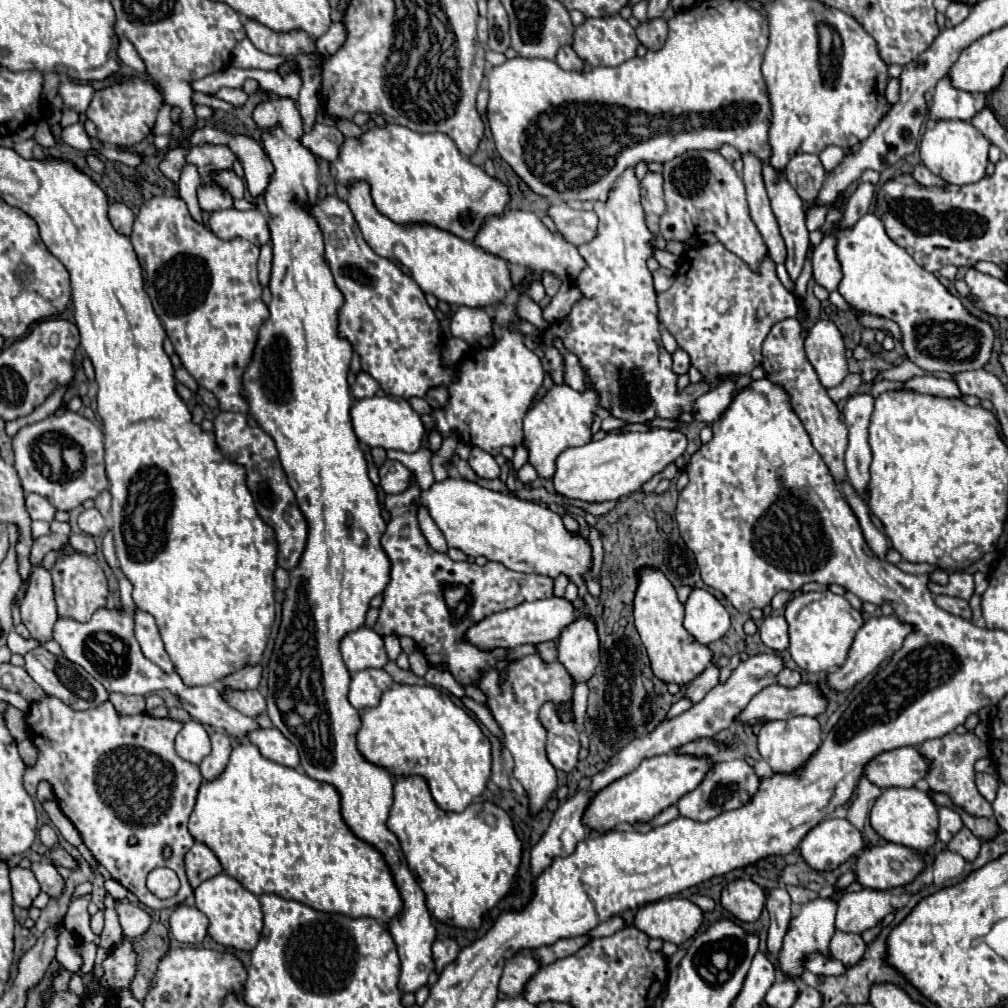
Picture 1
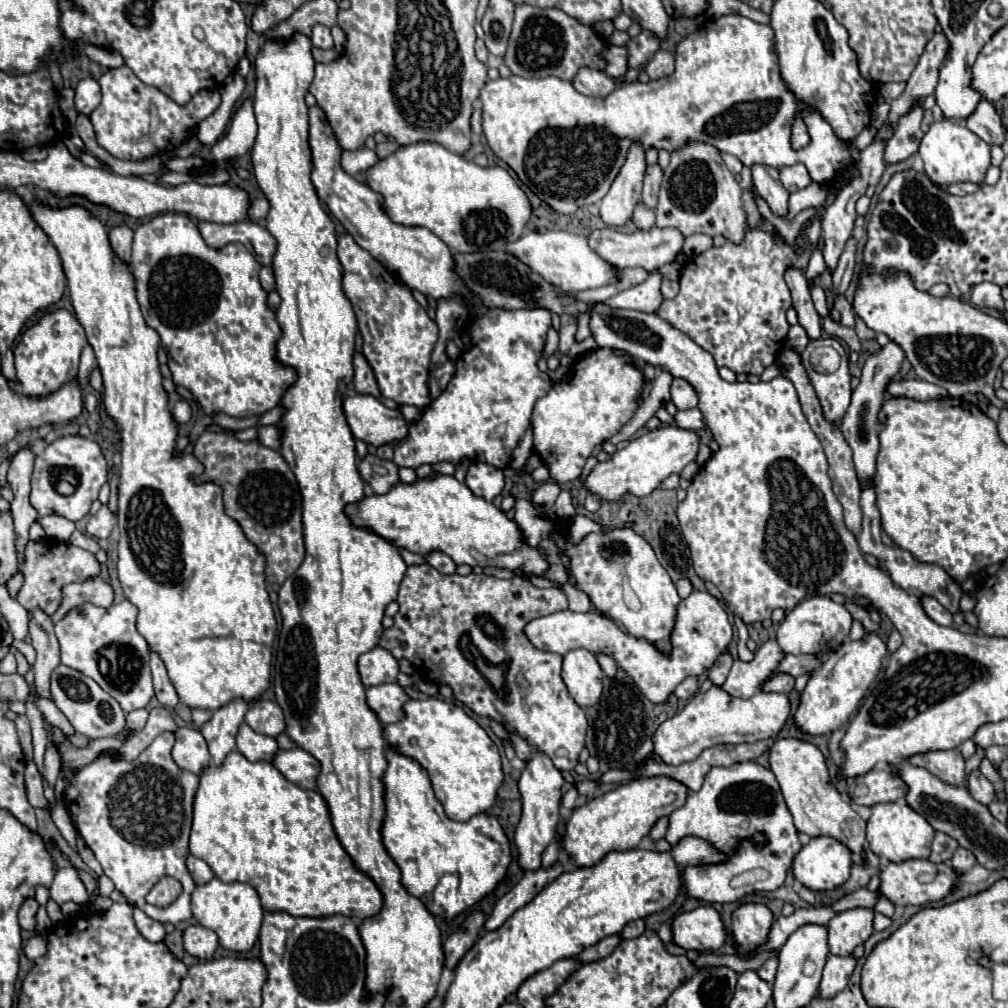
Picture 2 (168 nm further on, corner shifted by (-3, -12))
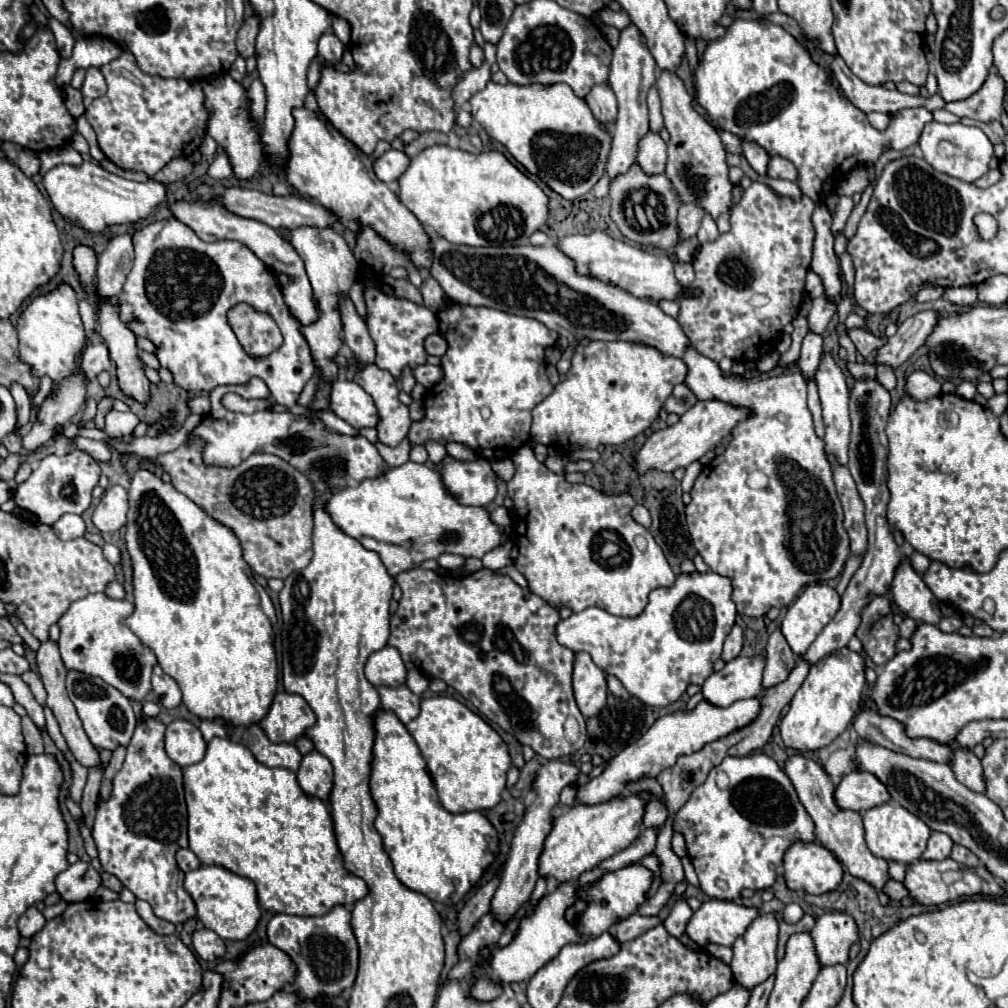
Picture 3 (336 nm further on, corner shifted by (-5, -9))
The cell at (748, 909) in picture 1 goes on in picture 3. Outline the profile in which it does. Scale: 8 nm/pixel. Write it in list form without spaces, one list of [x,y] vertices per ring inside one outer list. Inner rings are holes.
[[[773,914],[757,916],[747,932],[733,944],[731,970],[735,982],[753,990],[775,974],[777,966],[777,920]]]

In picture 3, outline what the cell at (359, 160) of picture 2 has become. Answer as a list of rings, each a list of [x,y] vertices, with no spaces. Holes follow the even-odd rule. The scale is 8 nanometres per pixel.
[[[389,150],[385,152],[377,162],[373,162],[375,174],[383,180],[383,182],[395,182],[399,180],[399,176],[409,168],[409,156],[401,150]]]

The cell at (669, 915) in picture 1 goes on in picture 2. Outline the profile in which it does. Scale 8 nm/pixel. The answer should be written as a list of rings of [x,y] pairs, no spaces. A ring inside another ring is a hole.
[[[701,905],[693,911],[683,911],[671,923],[673,941],[683,949],[715,951],[725,943],[725,929],[719,913],[713,907]]]

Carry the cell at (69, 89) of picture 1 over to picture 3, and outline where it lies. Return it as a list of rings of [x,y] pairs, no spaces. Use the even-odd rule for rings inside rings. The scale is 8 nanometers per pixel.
[[[89,68],[87,76],[85,76],[85,82],[83,82],[83,88],[81,88],[83,96],[99,98],[99,96],[105,94],[105,90],[107,90],[107,84],[105,84],[105,78],[103,78],[101,70],[99,68]]]

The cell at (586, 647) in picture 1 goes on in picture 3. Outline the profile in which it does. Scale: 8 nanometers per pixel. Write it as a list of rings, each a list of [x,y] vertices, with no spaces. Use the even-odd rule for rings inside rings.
[[[579,652],[575,656],[573,668],[573,690],[575,700],[585,718],[597,716],[607,702],[607,682],[605,672],[589,658],[589,654]]]

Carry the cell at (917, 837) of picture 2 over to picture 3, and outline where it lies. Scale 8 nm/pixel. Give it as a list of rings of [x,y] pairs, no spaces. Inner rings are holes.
[[[881,804],[881,806],[865,810],[861,816],[863,816],[863,826],[865,826],[865,842],[875,856],[885,858],[885,860],[905,862],[905,864],[911,864],[913,860],[921,858],[927,846],[927,840],[931,836],[929,826],[925,826],[921,818],[917,818],[915,814],[909,814],[909,810],[897,804]]]

